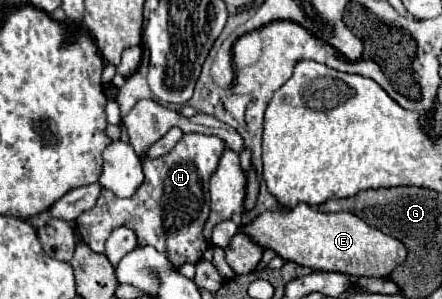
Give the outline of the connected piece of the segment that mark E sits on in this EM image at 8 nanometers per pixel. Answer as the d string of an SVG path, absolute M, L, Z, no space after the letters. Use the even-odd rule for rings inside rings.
M299 203L295 209L261 213L243 231L261 247L273 249L285 261L293 261L315 271L337 271L351 277L389 277L391 271L407 257L405 245L367 225L353 213L323 213Z

